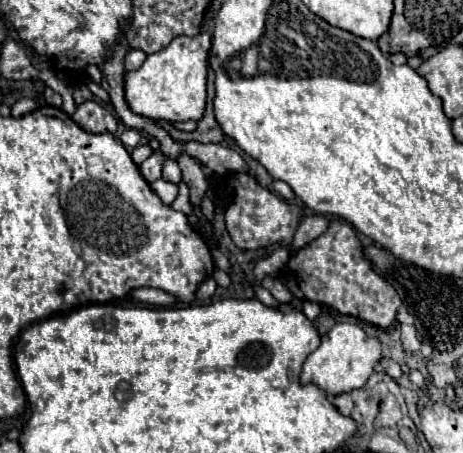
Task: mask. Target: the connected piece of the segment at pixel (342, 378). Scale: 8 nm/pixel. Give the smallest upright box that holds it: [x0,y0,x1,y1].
[301,324,381,396]

